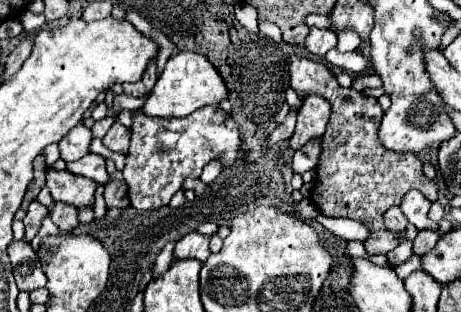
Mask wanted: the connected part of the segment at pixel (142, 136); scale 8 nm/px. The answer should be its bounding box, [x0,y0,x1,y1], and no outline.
[123,107,241,209]

